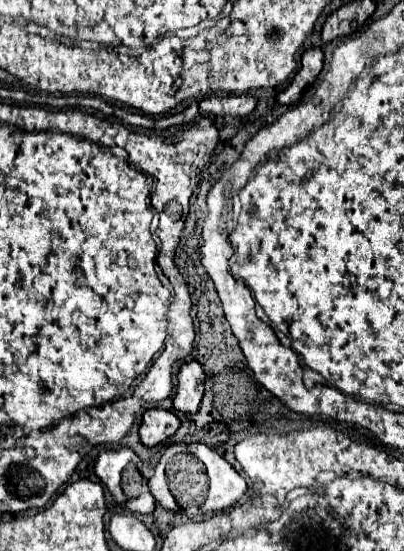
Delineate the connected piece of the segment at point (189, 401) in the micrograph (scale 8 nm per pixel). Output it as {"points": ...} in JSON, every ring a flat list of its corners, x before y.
{"points":[[189,361,177,373,177,393,173,397,173,409,181,413,197,413,203,397,205,375,197,361]]}

